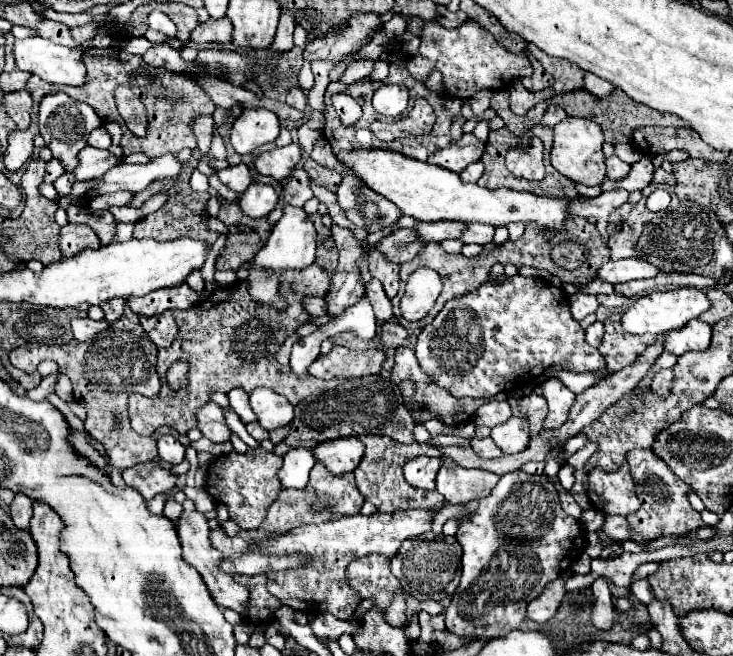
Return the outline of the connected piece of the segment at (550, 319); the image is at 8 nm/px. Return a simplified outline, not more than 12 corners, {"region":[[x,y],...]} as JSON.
{"region":[[522,275],[448,301],[422,371],[458,399],[606,365],[566,293]]}

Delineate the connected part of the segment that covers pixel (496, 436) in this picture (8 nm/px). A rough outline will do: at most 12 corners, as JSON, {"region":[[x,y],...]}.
{"region":[[512,415],[492,429],[490,437],[502,453],[528,447],[528,419]]}

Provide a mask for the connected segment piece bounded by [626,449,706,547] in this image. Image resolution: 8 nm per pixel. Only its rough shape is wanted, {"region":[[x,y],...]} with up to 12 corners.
{"region":[[652,449],[626,455],[642,507],[630,539],[686,537],[706,527],[690,485]]}

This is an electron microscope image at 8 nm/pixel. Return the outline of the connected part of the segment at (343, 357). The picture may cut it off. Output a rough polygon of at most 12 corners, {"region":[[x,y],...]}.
{"region":[[334,347],[308,369],[318,379],[378,375],[380,349]]}

